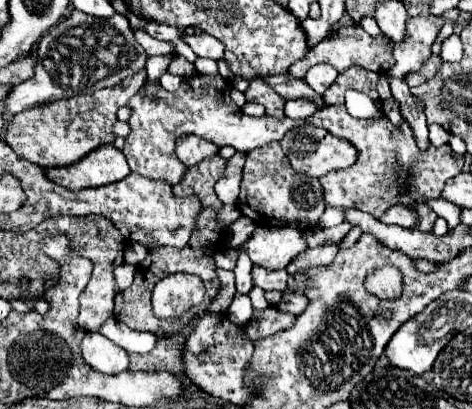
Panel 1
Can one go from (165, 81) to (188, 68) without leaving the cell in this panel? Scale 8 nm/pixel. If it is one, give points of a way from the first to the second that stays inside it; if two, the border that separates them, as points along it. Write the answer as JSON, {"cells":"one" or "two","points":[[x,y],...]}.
{"cells":"two","points":[[168,69],[169,72],[171,72],[171,74],[180,76],[180,79],[182,79]]}

